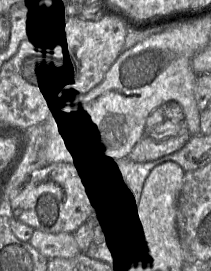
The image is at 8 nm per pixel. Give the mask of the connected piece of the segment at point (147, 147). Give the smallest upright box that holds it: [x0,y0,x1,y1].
[126,127,190,163]

